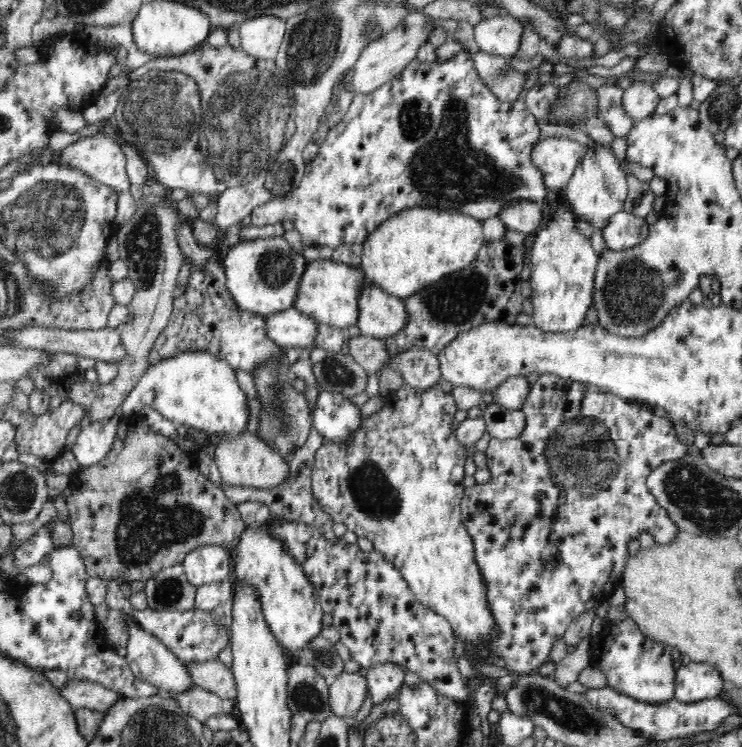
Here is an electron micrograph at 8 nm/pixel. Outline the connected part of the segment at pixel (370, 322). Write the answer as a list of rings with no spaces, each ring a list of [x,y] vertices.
[[[334,260],[309,264],[298,288],[294,307],[314,318],[316,322],[328,326],[345,330],[358,325],[361,336],[374,339],[395,338],[405,330],[408,322],[405,300],[390,296],[379,286],[368,282],[360,266],[346,265]]]

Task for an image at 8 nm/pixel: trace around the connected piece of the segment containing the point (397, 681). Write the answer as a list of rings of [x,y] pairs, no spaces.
[[[380,664],[368,670],[367,686],[372,708],[396,701],[405,686],[405,673],[395,664]]]

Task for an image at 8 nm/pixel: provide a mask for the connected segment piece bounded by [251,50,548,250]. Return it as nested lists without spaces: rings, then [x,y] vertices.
[[[468,50],[460,52],[458,56],[450,58],[447,61],[430,63],[425,72],[418,73],[416,66],[417,60],[412,60],[404,70],[391,78],[388,82],[376,87],[369,93],[356,93],[348,108],[344,118],[328,129],[326,138],[319,145],[317,155],[305,166],[300,184],[284,198],[276,198],[266,202],[264,205],[256,206],[251,213],[253,226],[264,227],[270,224],[282,224],[285,221],[294,223],[295,229],[302,237],[304,247],[322,249],[330,248],[332,250],[344,244],[364,244],[368,238],[377,230],[378,226],[384,225],[389,218],[396,217],[403,211],[420,207],[420,209],[446,210],[460,213],[462,215],[476,218],[476,221],[486,221],[488,217],[500,216],[500,214],[515,203],[524,201],[532,202],[540,207],[543,206],[548,198],[548,189],[544,183],[544,173],[542,169],[534,163],[532,152],[534,146],[540,141],[540,130],[538,121],[528,111],[526,103],[516,99],[514,102],[501,101],[496,95],[486,87],[478,78],[477,72],[473,67],[472,55]]]

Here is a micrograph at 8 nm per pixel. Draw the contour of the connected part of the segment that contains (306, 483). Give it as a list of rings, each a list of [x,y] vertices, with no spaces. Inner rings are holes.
[[[312,426],[309,432],[308,438],[304,441],[302,446],[298,447],[298,450],[290,458],[290,473],[291,478],[288,483],[278,488],[272,488],[272,490],[256,490],[254,488],[235,488],[228,487],[228,485],[222,482],[222,490],[226,493],[226,496],[236,505],[242,502],[260,502],[270,507],[275,518],[279,518],[284,522],[305,522],[309,525],[314,525],[318,530],[322,531],[322,534],[330,541],[335,541],[337,537],[332,531],[332,525],[335,523],[332,519],[332,515],[322,507],[322,503],[318,501],[318,497],[314,495],[312,491],[314,462],[316,462],[316,452],[323,445],[323,437]]]

